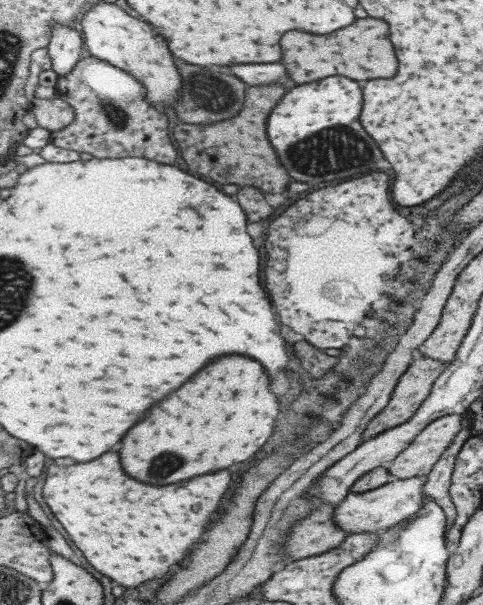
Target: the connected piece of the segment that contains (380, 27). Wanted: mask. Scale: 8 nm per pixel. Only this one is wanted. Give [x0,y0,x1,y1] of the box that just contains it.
[281,19,399,85]

